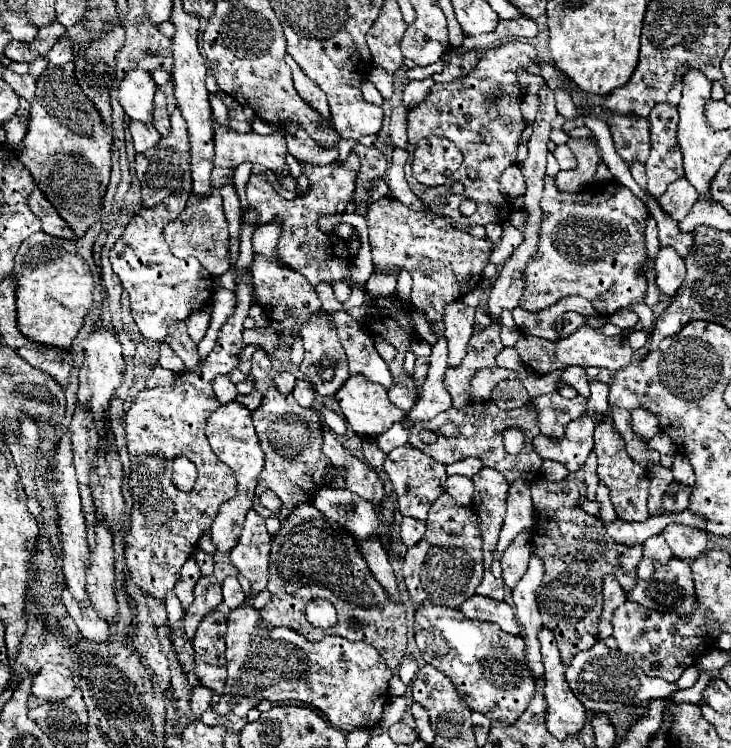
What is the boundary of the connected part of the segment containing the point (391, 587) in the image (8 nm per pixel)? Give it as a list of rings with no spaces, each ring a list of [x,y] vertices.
[[[368,536],[366,540],[360,542],[360,550],[362,550],[364,560],[368,562],[368,568],[370,568],[372,576],[376,578],[376,582],[380,582],[380,586],[388,594],[390,602],[402,604],[402,594],[398,590],[392,566],[388,562],[388,554],[384,552],[382,544],[378,544],[378,540],[374,536]]]

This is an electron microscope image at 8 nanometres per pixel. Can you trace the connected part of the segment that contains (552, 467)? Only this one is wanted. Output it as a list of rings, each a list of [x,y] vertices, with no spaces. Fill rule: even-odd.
[[[546,460],[544,466],[542,466],[542,476],[548,478],[548,480],[554,480],[554,482],[560,482],[560,480],[568,478],[568,470],[560,462]]]

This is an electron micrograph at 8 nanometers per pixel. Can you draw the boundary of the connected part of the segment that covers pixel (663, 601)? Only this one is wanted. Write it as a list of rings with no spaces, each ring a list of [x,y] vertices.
[[[670,558],[668,564],[654,562],[652,578],[638,580],[636,586],[626,592],[626,598],[658,612],[690,614],[694,606],[690,566],[678,558]]]

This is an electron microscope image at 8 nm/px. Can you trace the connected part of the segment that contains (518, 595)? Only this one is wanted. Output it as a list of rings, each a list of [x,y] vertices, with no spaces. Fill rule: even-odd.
[[[532,556],[528,572],[522,576],[522,580],[518,582],[518,586],[512,592],[516,620],[522,626],[522,638],[526,642],[526,662],[528,662],[528,668],[536,682],[544,674],[540,642],[538,642],[538,632],[542,630],[542,618],[538,612],[538,604],[536,604],[536,588],[540,586],[542,576],[544,576],[542,560]]]

